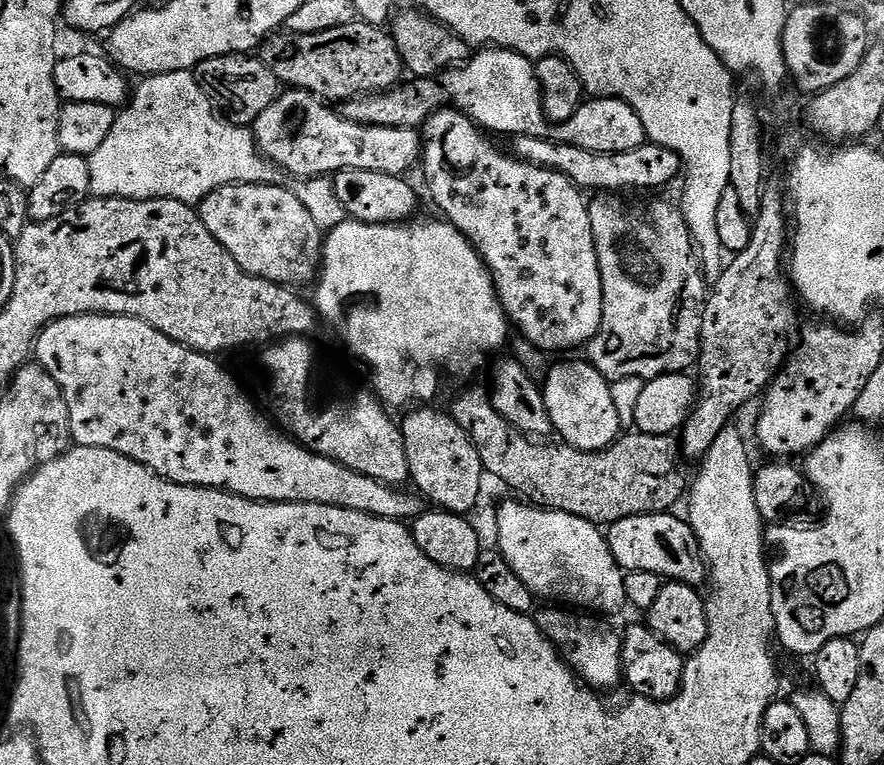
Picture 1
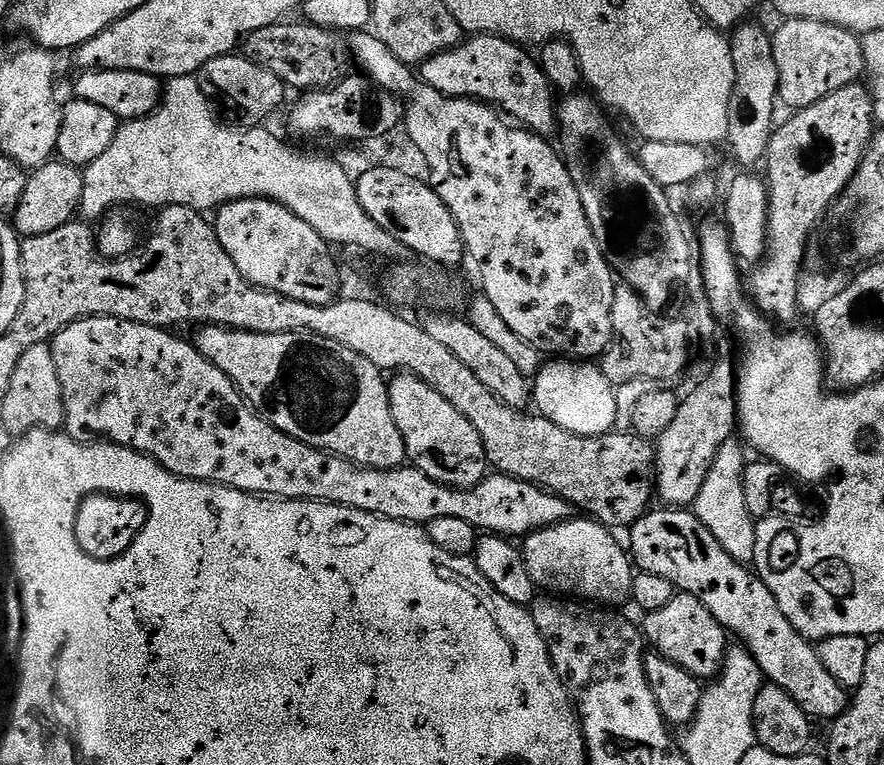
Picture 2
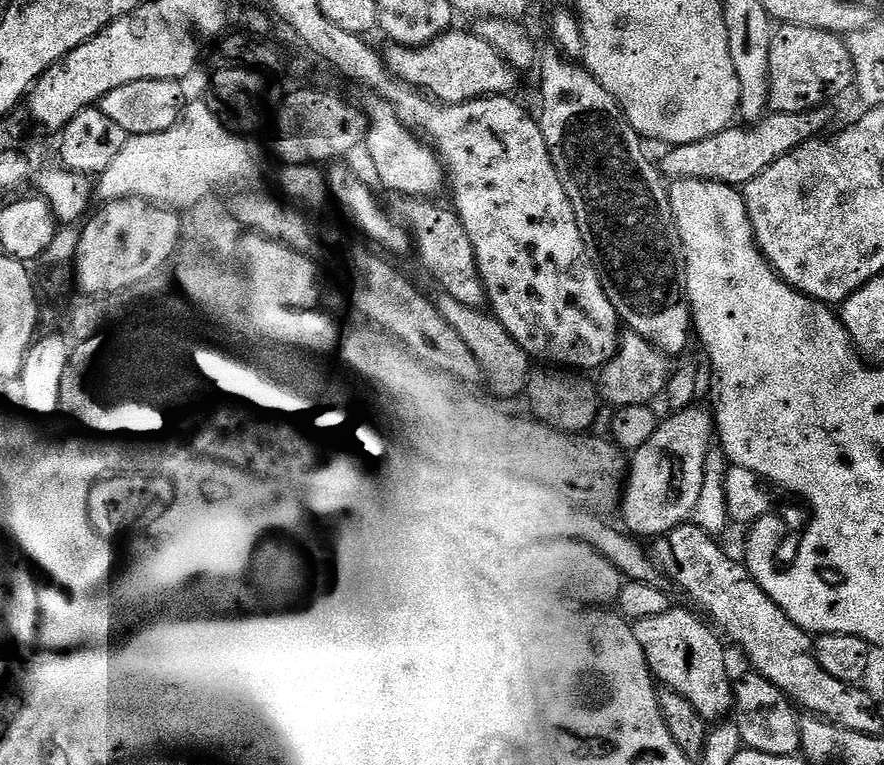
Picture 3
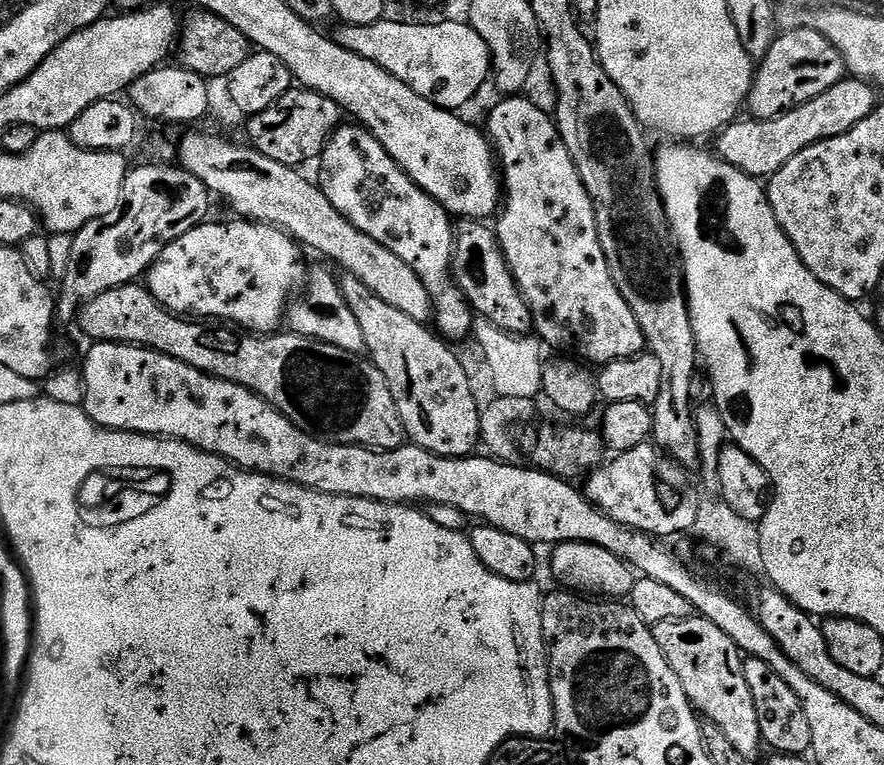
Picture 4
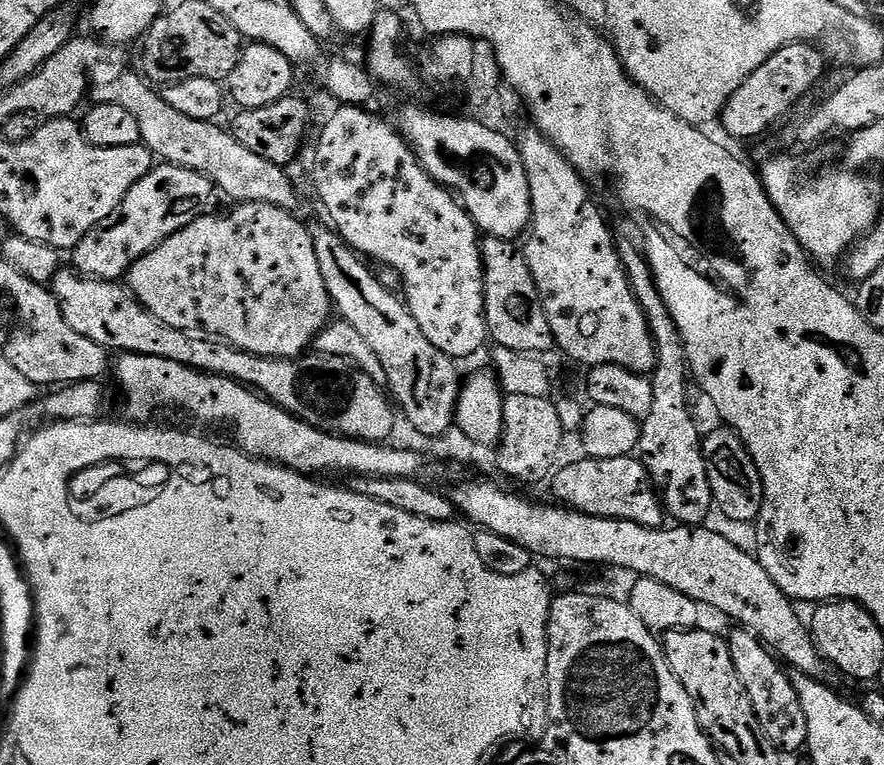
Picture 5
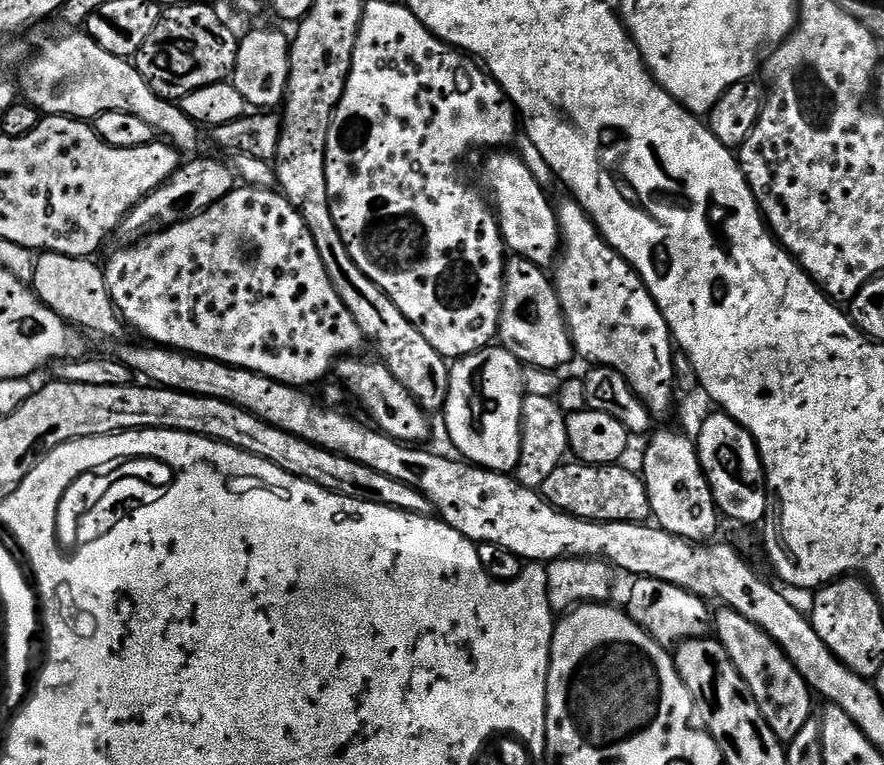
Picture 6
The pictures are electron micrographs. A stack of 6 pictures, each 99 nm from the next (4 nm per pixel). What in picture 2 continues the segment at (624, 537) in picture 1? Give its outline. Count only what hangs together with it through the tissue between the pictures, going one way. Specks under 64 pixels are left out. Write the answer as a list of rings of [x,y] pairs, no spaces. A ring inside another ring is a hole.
[[[664,511],[668,512],[645,512],[644,517],[636,521],[627,533],[633,565],[641,572],[662,574],[662,578],[668,579],[680,592],[689,592],[698,598],[698,602],[702,602],[702,606],[714,614],[724,629],[735,639],[736,636],[740,639],[737,641],[758,662],[765,677],[786,690],[786,694],[790,694],[790,698],[802,706],[808,717],[825,722],[839,718],[850,703],[849,689],[826,674],[826,666],[822,666],[815,647],[805,636],[798,634],[794,626],[790,626],[774,594],[759,575],[733,556],[728,556],[718,538],[714,538],[714,534],[702,526],[695,511]]]

